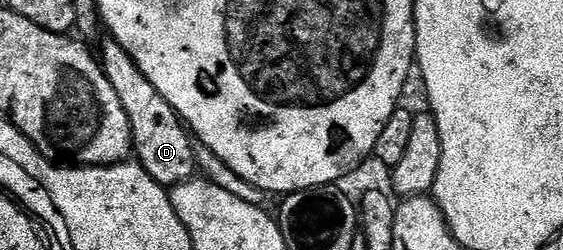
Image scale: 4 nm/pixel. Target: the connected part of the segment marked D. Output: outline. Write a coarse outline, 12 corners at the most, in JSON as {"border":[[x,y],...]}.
{"border":[[134,58],[100,60],[130,122],[135,159],[169,190],[197,175],[194,140]]}

